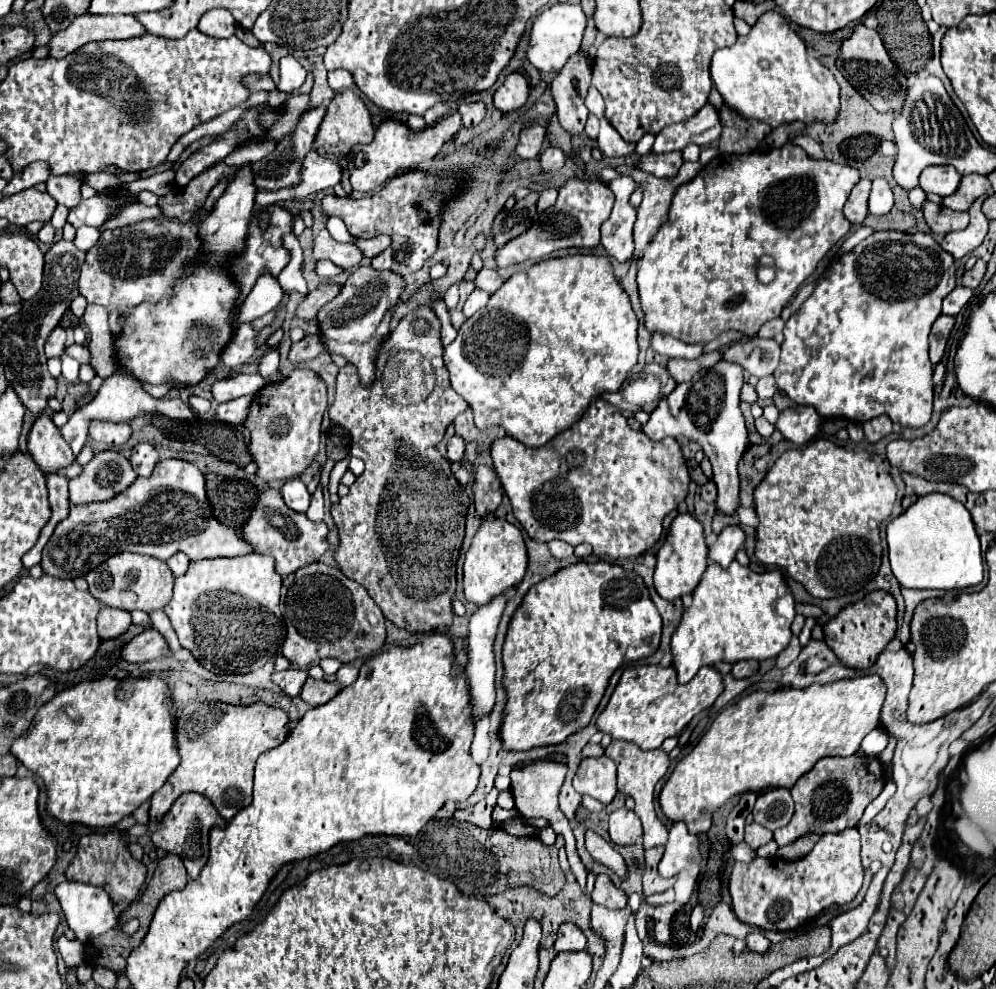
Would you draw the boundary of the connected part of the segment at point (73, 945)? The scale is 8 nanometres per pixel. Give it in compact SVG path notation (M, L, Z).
M62 934L62 936L58 936L56 944L58 944L58 952L64 958L64 962L66 962L68 968L78 966L78 964L84 962L84 946L78 940L68 942L68 938Z

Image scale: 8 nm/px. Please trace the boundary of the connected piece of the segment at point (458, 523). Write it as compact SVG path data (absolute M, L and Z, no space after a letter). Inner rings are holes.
M418 306L414 316L416 318L410 318L410 328L404 328L402 318L386 338L384 346L380 346L380 350L384 348L388 352L380 352L376 356L376 382L372 382L372 386L362 386L358 370L352 364L342 366L336 376L336 398L328 408L328 414L336 424L350 432L350 456L362 458L366 470L350 486L350 494L340 498L340 502L334 504L330 512L340 540L338 548L334 550L334 560L342 574L360 582L368 590L372 600L382 608L384 616L398 628L404 628L408 632L434 632L436 628L452 624L456 560L466 528L466 508L470 506L470 496L460 490L464 486L458 484L446 458L438 454L436 444L444 438L446 428L454 422L454 418L468 408L468 402L464 402L464 398L450 386L448 370L442 360L444 348L440 342L440 320L436 318L434 310L430 306ZM400 350L422 354L423 376L432 394L418 404L396 404L386 396L382 388L382 368L386 366L388 358Z

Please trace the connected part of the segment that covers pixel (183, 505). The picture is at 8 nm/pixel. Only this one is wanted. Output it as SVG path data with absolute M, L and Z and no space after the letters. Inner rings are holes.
M162 460L150 478L136 478L128 490L108 502L88 506L70 504L70 516L56 526L44 546L44 572L74 580L86 576L110 556L126 550L150 554L160 560L168 560L176 552L184 552L190 560L246 556L256 552L230 526L214 520L204 484L204 474L192 462Z

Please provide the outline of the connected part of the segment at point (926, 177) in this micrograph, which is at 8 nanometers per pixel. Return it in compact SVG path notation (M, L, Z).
M928 166L920 174L920 186L924 192L934 192L938 196L948 196L956 192L960 184L960 174L952 166Z

